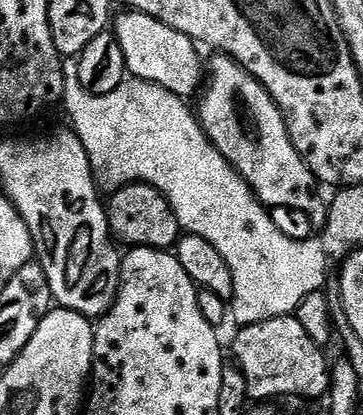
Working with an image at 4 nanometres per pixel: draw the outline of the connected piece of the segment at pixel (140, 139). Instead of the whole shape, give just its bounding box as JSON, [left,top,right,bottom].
[65,79,328,327]

